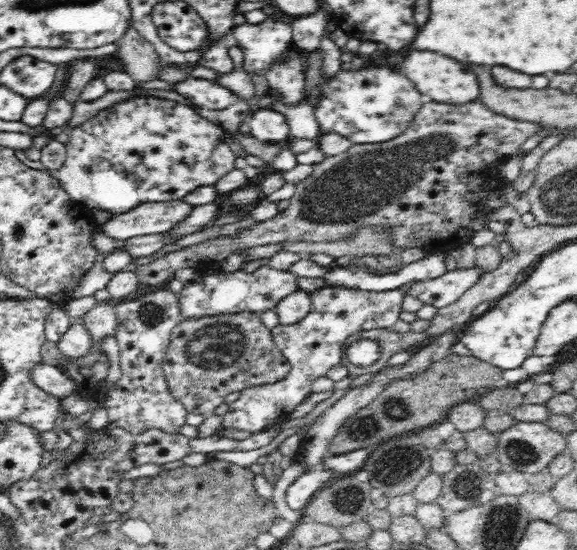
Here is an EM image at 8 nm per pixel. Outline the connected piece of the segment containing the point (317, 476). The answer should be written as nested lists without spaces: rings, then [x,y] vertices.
[[[316,468],[301,475],[286,491],[285,501],[291,510],[301,512],[307,507],[307,502],[323,485],[339,475]]]

